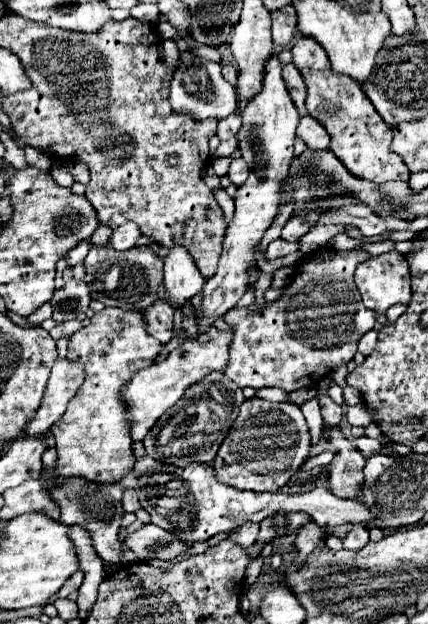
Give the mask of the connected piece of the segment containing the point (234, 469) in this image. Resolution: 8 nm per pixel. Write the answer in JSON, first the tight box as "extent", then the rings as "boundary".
{"extent":[213,399,311,491],"boundary":[[[247,399],[213,461],[215,477],[239,491],[279,491],[309,457],[311,437],[301,409],[293,403]]]}

